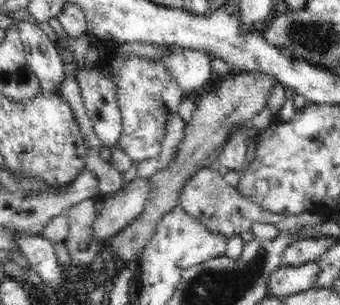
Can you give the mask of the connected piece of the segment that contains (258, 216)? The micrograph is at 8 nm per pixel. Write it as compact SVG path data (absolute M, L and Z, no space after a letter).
M209 167L200 168L194 175L191 175L191 178L188 178L182 188L179 203L185 213L204 223L205 228L208 228L215 235L224 235L227 240L232 236L238 236L249 231L252 225L259 222L272 223L280 229L281 233L286 234L298 234L304 228L317 228L319 224L323 223L322 219L313 213L300 213L300 215L271 213L270 210L266 210L246 199L237 188L228 185L224 176L220 176L218 171Z

